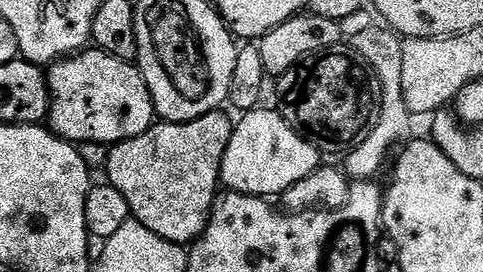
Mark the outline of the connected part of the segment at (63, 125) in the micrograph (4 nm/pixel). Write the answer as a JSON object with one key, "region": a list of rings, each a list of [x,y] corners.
{"region":[[[84,49],[50,64],[46,77],[47,87],[51,91],[50,130],[69,143],[97,142],[114,145],[145,133],[156,122],[151,94],[145,85],[143,74],[134,62],[106,55],[98,49]]]}

